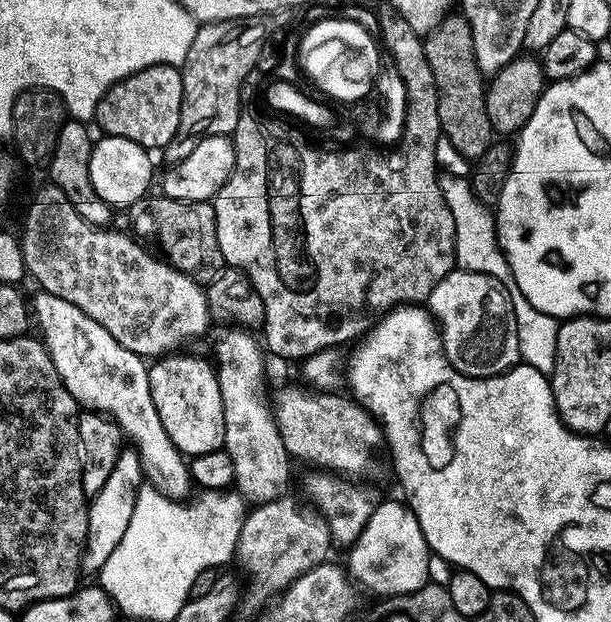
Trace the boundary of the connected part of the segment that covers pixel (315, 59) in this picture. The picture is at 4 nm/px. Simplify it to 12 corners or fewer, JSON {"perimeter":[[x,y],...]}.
{"perimeter":[[340,16],[300,37],[316,86],[341,102],[372,93],[382,55]]}

